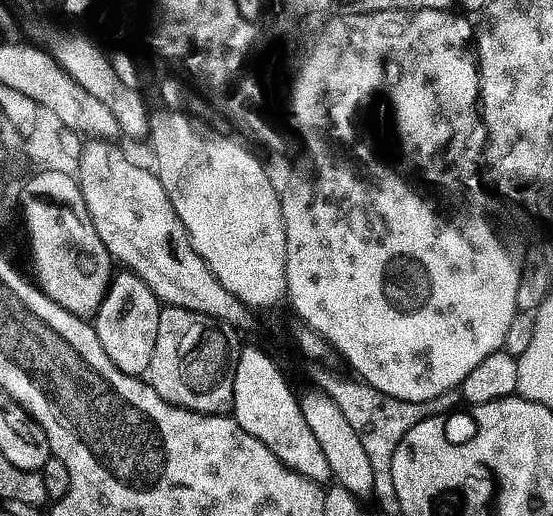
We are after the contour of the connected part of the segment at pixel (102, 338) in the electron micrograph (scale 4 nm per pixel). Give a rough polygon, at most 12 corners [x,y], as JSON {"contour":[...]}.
{"contour":[[137,274],[109,283],[95,320],[119,372],[148,375],[163,303]]}

